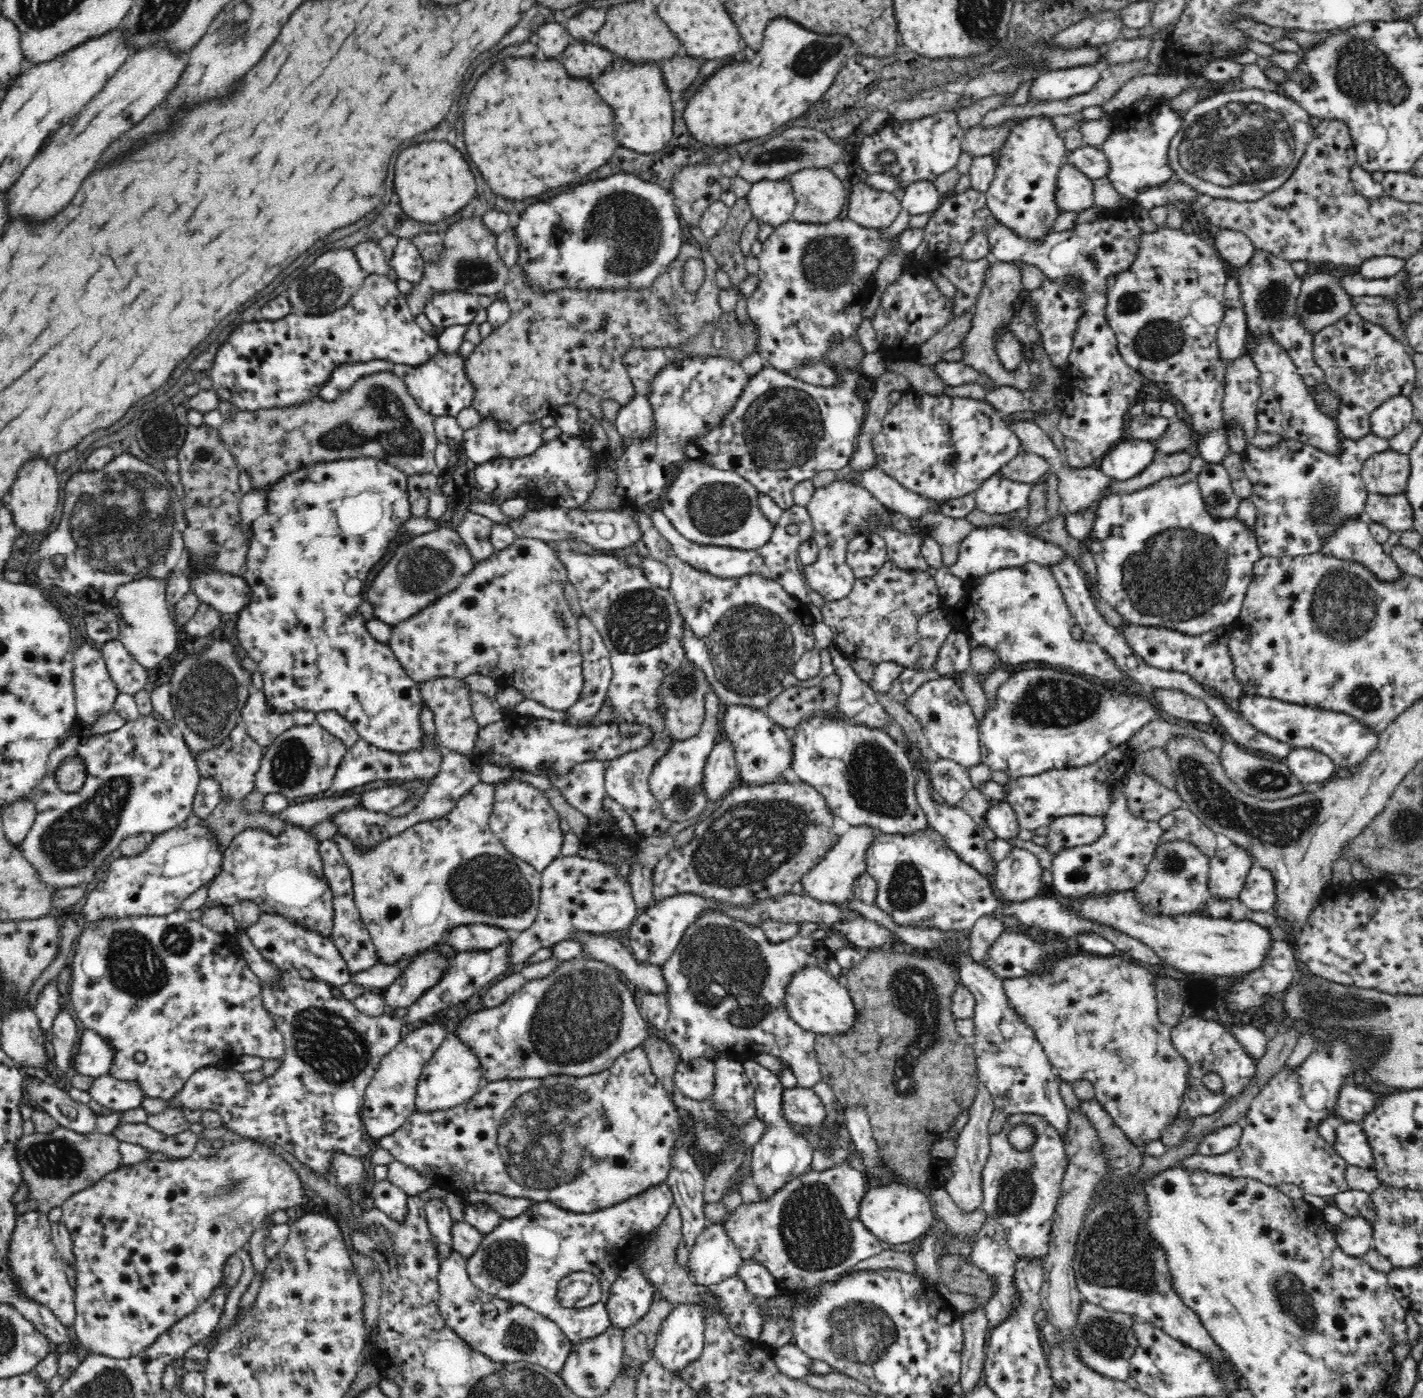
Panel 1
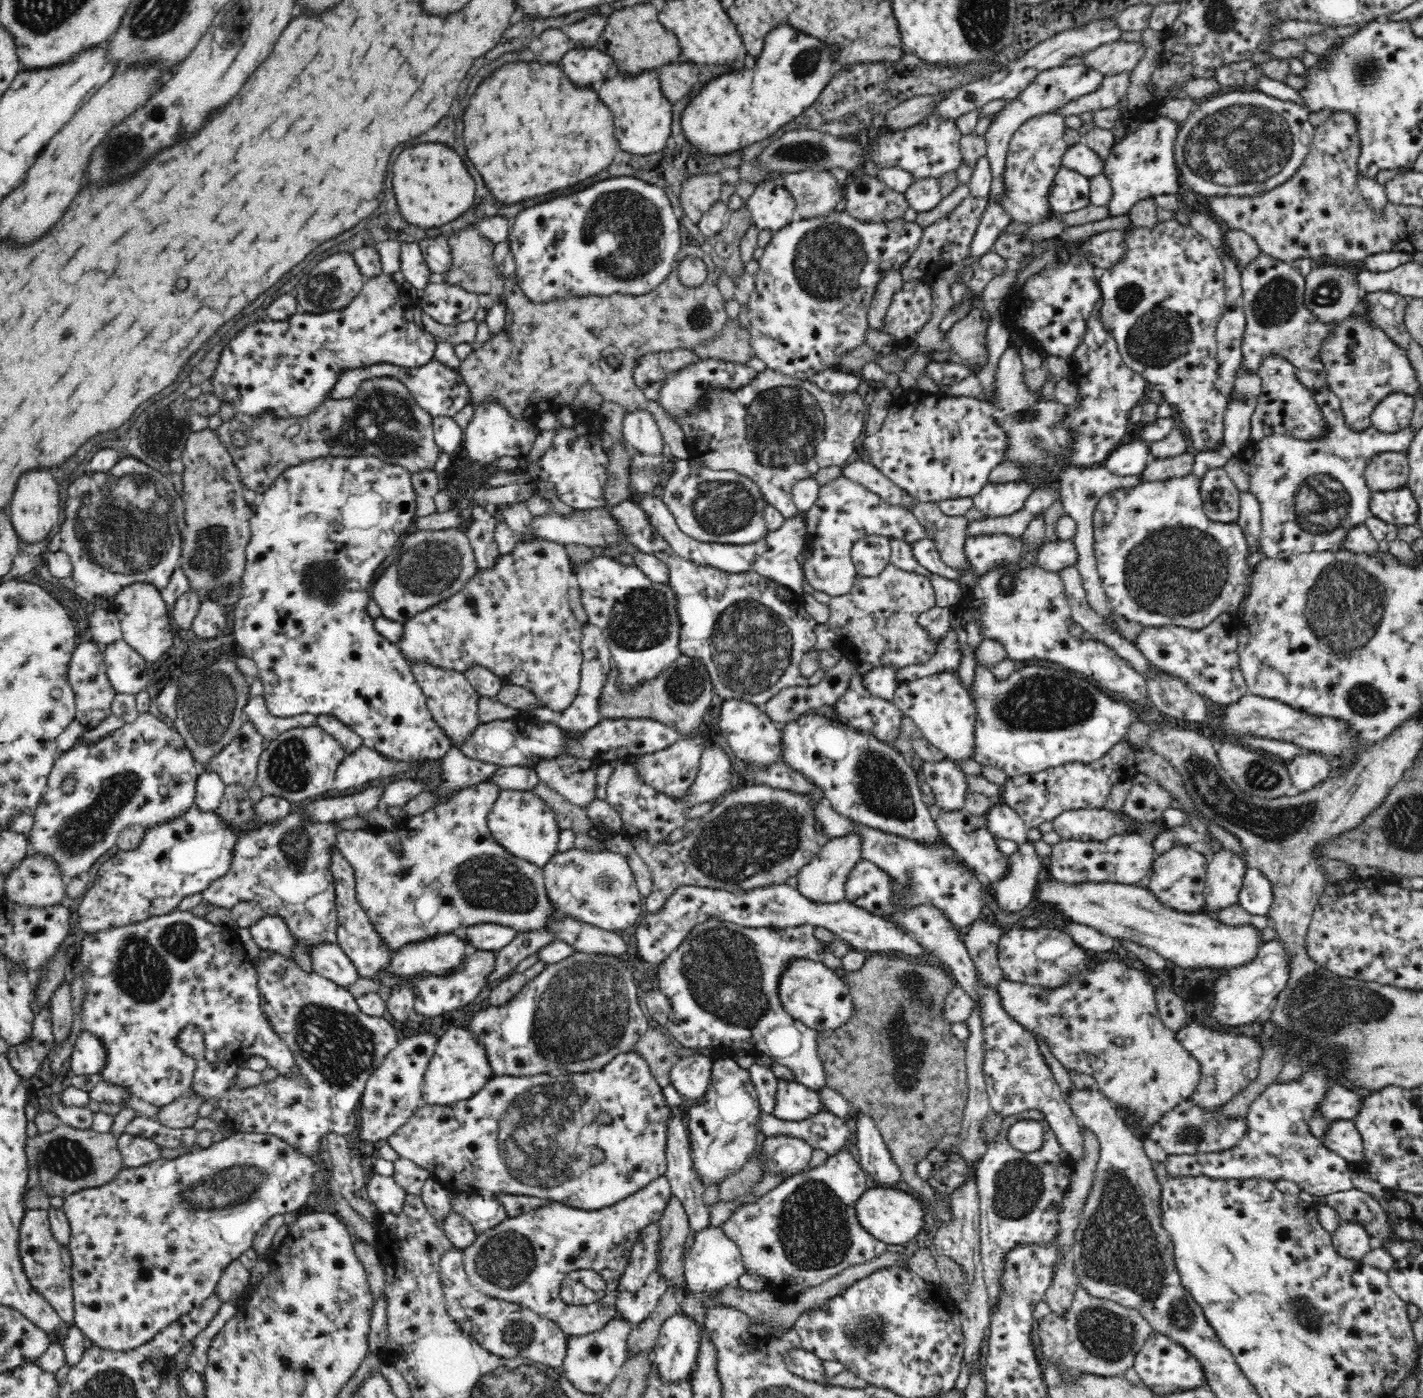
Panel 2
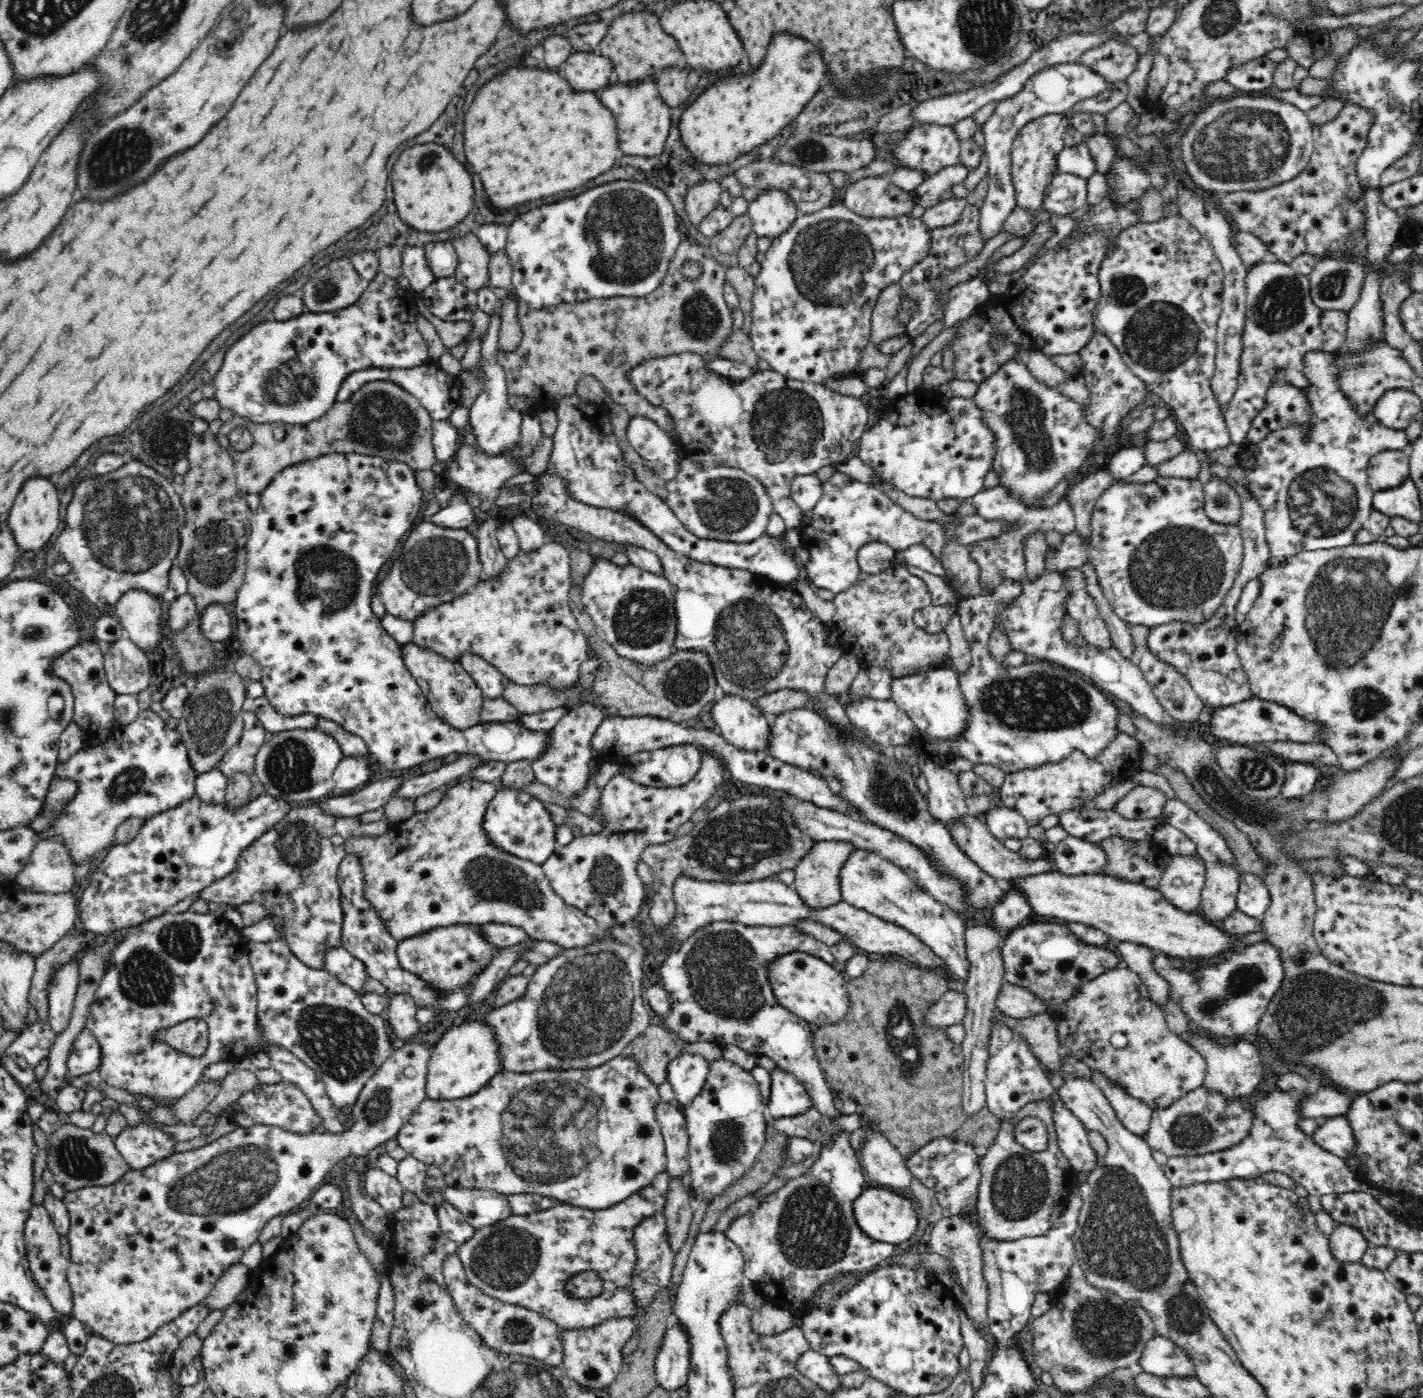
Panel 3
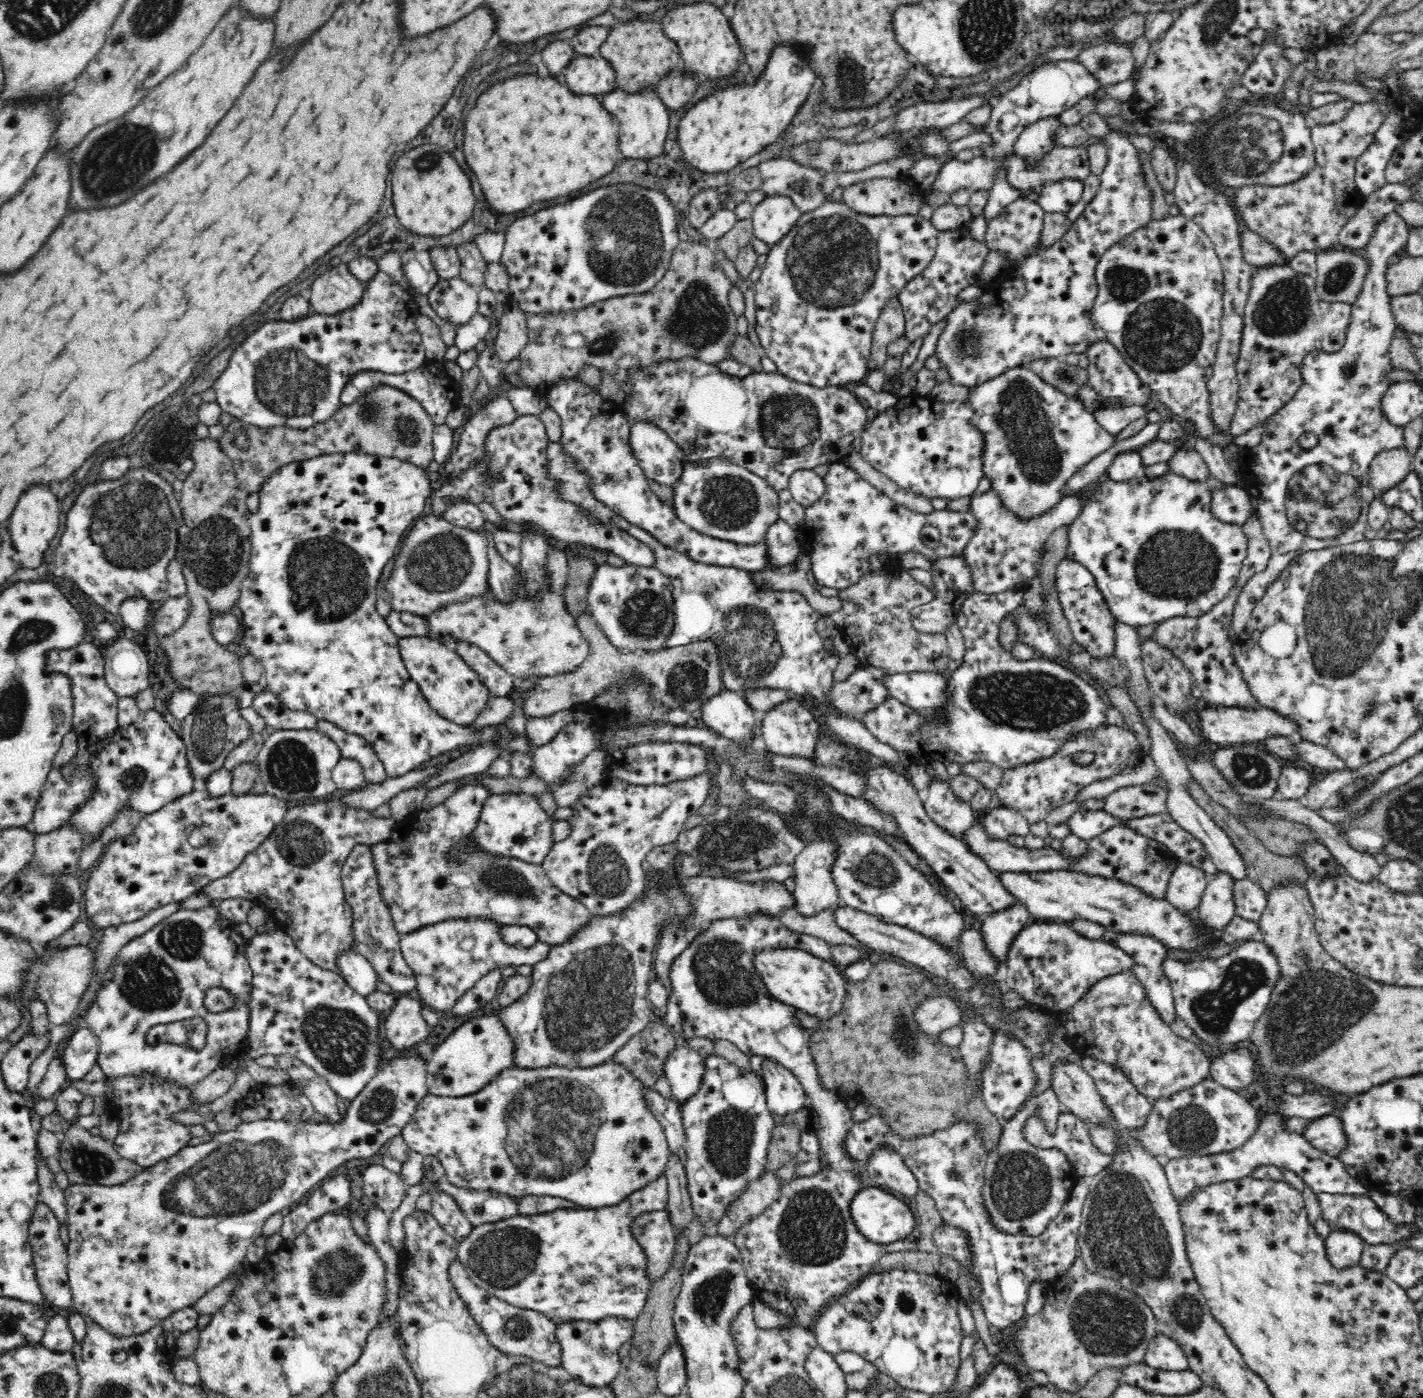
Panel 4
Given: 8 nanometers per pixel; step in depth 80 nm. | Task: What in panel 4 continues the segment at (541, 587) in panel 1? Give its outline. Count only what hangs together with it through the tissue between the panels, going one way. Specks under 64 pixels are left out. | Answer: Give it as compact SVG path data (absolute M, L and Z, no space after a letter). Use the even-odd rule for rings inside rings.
M551 543L548 548L546 548L547 554L547 568L545 571L545 578L547 578L547 586L548 589L539 589L538 592L530 592L526 589L526 579L524 579L524 575L522 575L522 570L518 568L517 570L517 580L515 580L515 592L513 593L513 598L510 601L504 603L504 601L498 601L496 597L494 597L494 593L492 593L492 589L490 589L483 595L478 597L473 597L470 599L464 599L459 602L454 602L451 604L446 604L444 607L438 608L434 612L430 612L430 614L425 616L425 620L427 621L427 634L424 638L430 638L431 640L440 641L440 643L444 643L444 645L448 645L450 648L454 648L455 644L460 641L464 641L464 643L470 643L470 645L474 645L480 648L481 651L486 652L488 656L492 657L492 660L496 662L496 664L500 665L504 669L504 671L508 672L508 674L512 675L512 678L515 682L515 686L519 686L519 683L525 681L526 679L533 679L556 676L556 675L563 675L574 672L580 664L587 659L589 655L589 644L584 639L582 632L578 629L577 620L576 618L569 612L566 605L566 593L564 590L568 588L568 574L569 574L569 567L568 567L568 558L567 554L564 549L561 547L560 544Z

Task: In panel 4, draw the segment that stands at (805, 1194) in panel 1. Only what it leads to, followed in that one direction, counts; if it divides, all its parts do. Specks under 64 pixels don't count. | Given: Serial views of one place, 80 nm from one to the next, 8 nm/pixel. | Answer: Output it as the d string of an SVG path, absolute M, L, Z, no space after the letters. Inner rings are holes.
M762 915L711 922L704 931L690 936L684 952L680 952L680 956L672 960L668 972L669 999L662 1020L681 1042L685 1043L693 1038L728 1040L749 1057L760 1054L784 1066L802 1084L807 1094L808 1106L820 1116L821 1129L817 1135L820 1150L817 1157L820 1158L821 1170L812 1176L791 1178L789 1184L780 1188L778 1198L770 1206L766 1206L764 1212L738 1226L731 1237L741 1252L744 1272L753 1288L754 1297L786 1315L790 1319L790 1327L809 1328L827 1305L873 1272L884 1255L900 1250L917 1250L916 1243L904 1243L903 1240L892 1244L873 1243L854 1224L850 1212L851 1202L862 1189L863 1180L856 1161L847 1155L845 1149L846 1137L853 1125L849 1122L850 1114L845 1105L838 1101L837 1094L824 1089L820 1081L819 1070L810 1051L810 1032L803 1027L792 1007L773 998L753 963L753 958L760 951L787 948L805 950L822 960L832 961L831 947L820 938L786 928L780 919L774 917L770 919Z

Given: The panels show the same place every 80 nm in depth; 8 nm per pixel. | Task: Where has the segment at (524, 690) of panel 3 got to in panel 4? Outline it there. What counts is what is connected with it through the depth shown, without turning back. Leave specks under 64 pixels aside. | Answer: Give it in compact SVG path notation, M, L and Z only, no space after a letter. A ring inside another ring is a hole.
M588 611L578 612L576 620L578 629L589 644L587 659L574 672L541 678L528 691L517 690L515 686L507 697L527 716L550 716L558 710L575 711L579 704L594 701L600 694L620 692L624 685L636 688L636 685L646 683L647 688L651 690L649 698L653 706L662 707L666 711L680 709L696 718L704 702L722 692L719 652L712 641L704 640L686 646L666 647L664 651L655 653L628 653L612 646Z

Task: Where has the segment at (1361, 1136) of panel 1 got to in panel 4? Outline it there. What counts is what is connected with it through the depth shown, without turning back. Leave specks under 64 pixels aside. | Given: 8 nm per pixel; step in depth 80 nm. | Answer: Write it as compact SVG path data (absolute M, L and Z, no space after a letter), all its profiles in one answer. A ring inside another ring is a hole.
M1334 1115L1314 1119L1303 1132L1304 1138L1322 1152L1338 1157L1348 1144L1342 1121Z

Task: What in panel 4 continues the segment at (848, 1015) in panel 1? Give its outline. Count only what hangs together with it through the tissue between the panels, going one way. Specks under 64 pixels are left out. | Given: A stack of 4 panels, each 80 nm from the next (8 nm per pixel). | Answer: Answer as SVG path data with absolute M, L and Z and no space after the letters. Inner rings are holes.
M787 948L760 951L753 963L773 998L793 1010L826 1021L838 1016L843 1009L848 980L842 968L832 961L822 960L805 950Z

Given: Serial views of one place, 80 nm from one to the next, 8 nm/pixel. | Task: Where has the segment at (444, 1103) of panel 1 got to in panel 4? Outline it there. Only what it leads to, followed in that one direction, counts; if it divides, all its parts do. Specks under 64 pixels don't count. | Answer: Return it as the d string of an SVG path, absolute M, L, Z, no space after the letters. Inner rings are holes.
M495 1013L476 1017L457 1027L428 1060L428 1093L434 1096L460 1098L478 1092L500 1072L513 1068L513 1039Z

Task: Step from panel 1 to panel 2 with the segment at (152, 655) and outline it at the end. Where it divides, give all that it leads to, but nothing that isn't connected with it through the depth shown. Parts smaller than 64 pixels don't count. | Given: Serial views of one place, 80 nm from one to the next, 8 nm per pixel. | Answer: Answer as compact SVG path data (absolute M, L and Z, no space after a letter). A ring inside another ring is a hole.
M142 582L124 586L109 607L120 622L124 641L148 664L157 662L170 648L174 648L174 634L166 604L160 589Z

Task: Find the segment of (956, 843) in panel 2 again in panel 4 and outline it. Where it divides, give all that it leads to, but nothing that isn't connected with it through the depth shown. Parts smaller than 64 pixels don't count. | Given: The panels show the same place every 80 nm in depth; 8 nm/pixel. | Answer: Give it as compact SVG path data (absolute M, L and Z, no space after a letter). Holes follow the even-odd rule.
M972 822L968 830L964 830L963 836L960 840L966 843L966 847L982 859L990 871L1000 876L1002 873L1031 873L1031 872L1044 872L1053 870L1067 870L1070 871L1070 863L1064 859L1064 855L1057 849L1056 844L1049 842L1041 849L1026 849L1026 847L1015 847L1007 841L992 839L988 837L985 828L980 822Z

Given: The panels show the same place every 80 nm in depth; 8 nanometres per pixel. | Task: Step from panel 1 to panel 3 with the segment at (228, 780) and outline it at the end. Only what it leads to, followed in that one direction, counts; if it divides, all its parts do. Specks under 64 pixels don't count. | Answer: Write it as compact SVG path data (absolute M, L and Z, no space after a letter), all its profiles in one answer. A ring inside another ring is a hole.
M243 711L243 733L238 742L228 748L228 752L222 756L222 760L214 766L224 773L226 779L233 774L244 773L255 780L255 756L264 744L264 727L260 726L260 721L250 711Z

